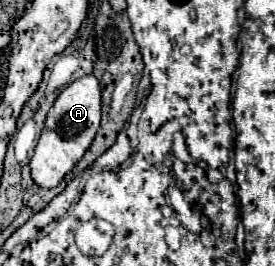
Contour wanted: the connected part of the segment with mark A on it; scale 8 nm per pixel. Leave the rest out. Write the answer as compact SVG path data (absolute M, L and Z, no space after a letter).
M84 76L68 84L54 106L46 116L44 130L40 134L38 146L30 160L32 178L40 188L54 188L62 182L62 178L78 164L84 152L90 148L98 126L100 126L100 84L94 76Z

